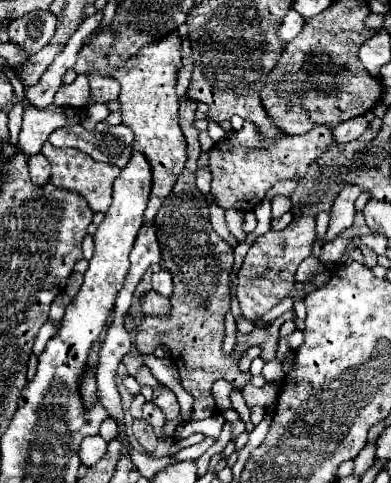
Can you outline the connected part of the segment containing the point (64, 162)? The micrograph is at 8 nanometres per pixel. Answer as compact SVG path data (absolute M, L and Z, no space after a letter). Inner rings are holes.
M49 142L43 144L41 154L49 160L49 164L53 168L51 180L55 182L57 188L79 192L87 200L87 204L89 204L89 208L93 212L107 212L107 208L111 206L111 186L113 186L113 180L121 172L115 164L95 162L89 154L85 154L85 152L77 150L77 148L55 148Z

